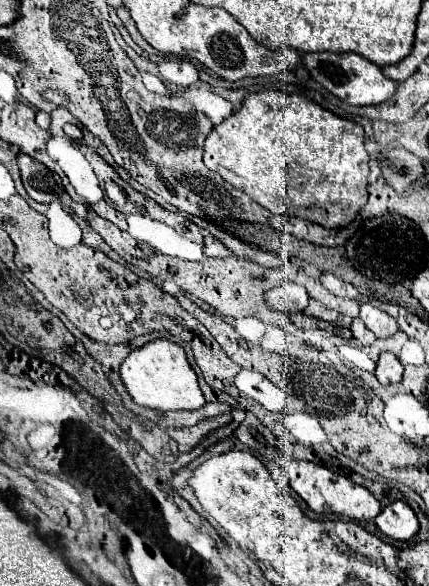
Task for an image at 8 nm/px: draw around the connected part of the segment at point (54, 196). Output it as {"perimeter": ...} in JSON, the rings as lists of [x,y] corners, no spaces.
{"perimeter":[[[23,152],[17,156],[17,162],[19,162],[21,176],[23,176],[23,186],[35,202],[51,204],[51,202],[59,200],[59,196],[65,190],[63,190],[61,178],[55,172],[51,172],[45,164],[37,162],[35,158],[31,158]]]}

